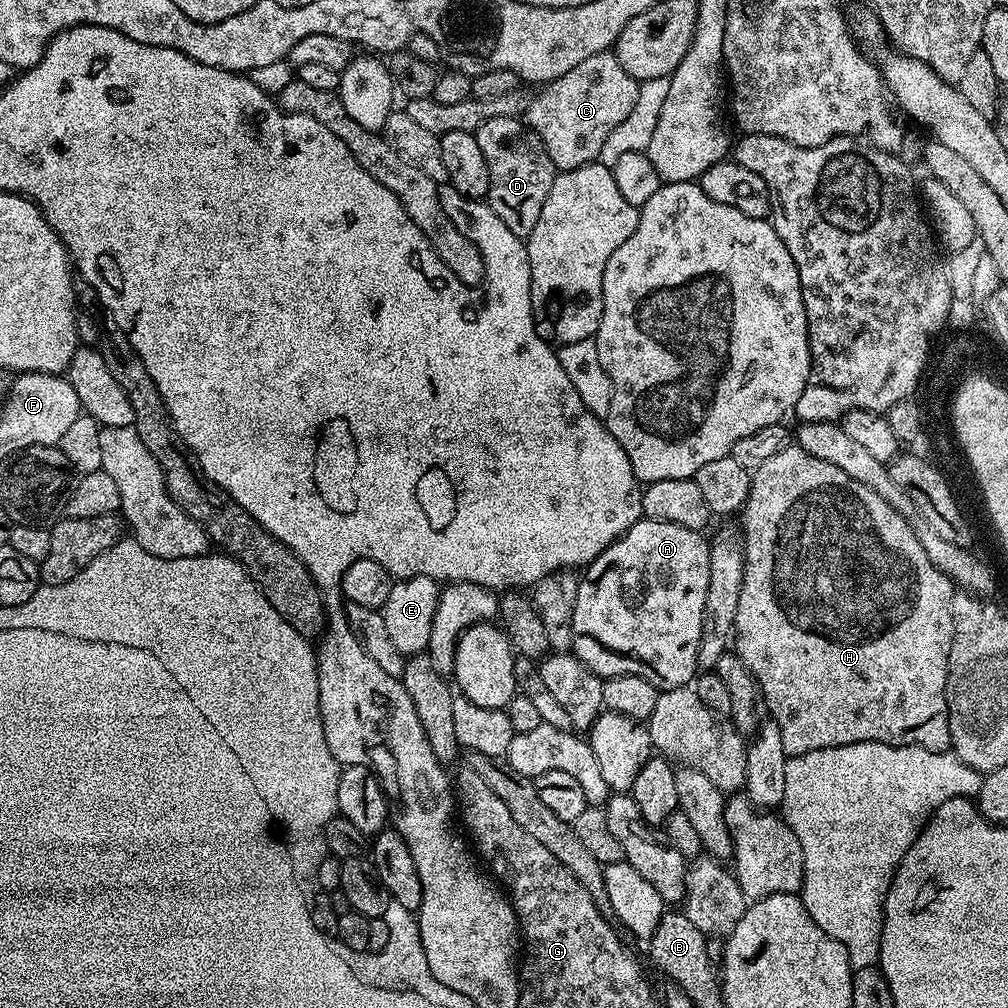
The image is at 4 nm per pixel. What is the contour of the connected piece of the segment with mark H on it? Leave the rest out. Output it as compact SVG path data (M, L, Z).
M795 442L789 443L787 448L778 450L778 454L774 454L774 458L762 462L762 466L754 469L748 501L745 502L742 509L743 516L744 577L742 578L742 592L738 594L738 612L734 629L734 652L735 655L739 656L740 661L744 663L746 670L750 670L750 674L754 677L756 683L760 685L763 707L764 704L768 707L767 715L778 726L778 730L782 732L782 750L785 754L788 757L797 756L798 754L806 754L810 750L822 750L823 748L833 748L843 744L857 744L867 740L877 740L879 744L913 744L919 748L934 750L935 752L949 751L952 747L952 739L950 738L950 722L948 721L948 703L946 702L946 678L948 677L948 659L950 658L950 646L952 645L952 635L954 634L954 618L952 617L954 585L949 576L942 574L942 570L938 570L934 566L934 562L930 562L930 558L926 558L926 550L922 550L922 542L918 542L914 530L908 525L908 519L902 514L898 514L898 510L894 510L894 506L890 506L890 502L886 502L878 494L874 494L874 490L870 490L870 486L866 486L857 480L852 480L850 474L842 474L842 470L838 470L838 466L830 466L830 462L822 462L822 458L814 458L814 454L802 450L799 444Z

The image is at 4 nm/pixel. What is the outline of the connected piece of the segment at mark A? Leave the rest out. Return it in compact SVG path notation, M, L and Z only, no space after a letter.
M641 518L620 539L614 541L607 550L598 554L591 564L583 569L578 586L578 598L574 601L574 622L572 623L572 655L582 661L591 672L603 676L625 676L634 674L638 678L646 678L661 692L675 688L689 687L698 675L696 663L698 662L698 642L702 638L702 622L706 610L706 594L710 586L710 554L708 553L709 541L701 533L690 530L686 526L678 526L674 522L649 520Z

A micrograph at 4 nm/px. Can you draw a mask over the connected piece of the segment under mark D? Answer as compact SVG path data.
M495 116L482 122L482 126L478 126L474 134L478 138L478 147L482 149L490 170L486 203L494 210L494 214L498 214L498 218L502 218L502 222L506 222L509 232L513 232L517 238L527 238L530 230L534 230L538 222L538 214L542 214L542 205L546 202L546 194L550 194L550 186L558 170L546 154L540 137L523 119L515 116Z

